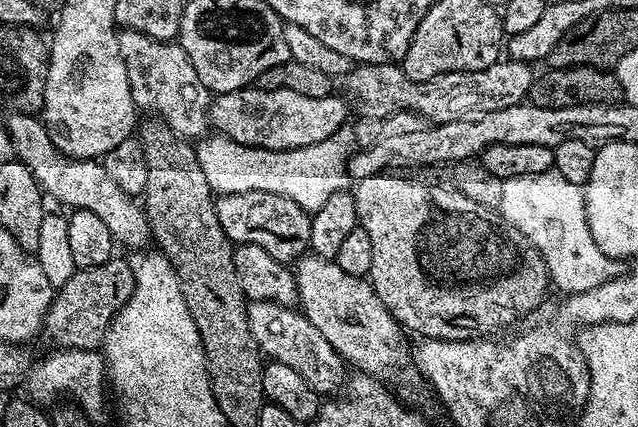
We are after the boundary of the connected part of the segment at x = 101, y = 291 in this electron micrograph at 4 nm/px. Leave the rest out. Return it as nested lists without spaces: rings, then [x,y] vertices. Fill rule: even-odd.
[[[113,256],[105,264],[97,264],[93,268],[76,270],[63,285],[55,291],[51,300],[51,306],[43,318],[42,337],[47,337],[52,342],[52,347],[61,350],[99,350],[103,345],[103,337],[111,326],[111,321],[121,312],[123,305],[133,296],[135,281],[133,280],[133,268],[126,257]]]

